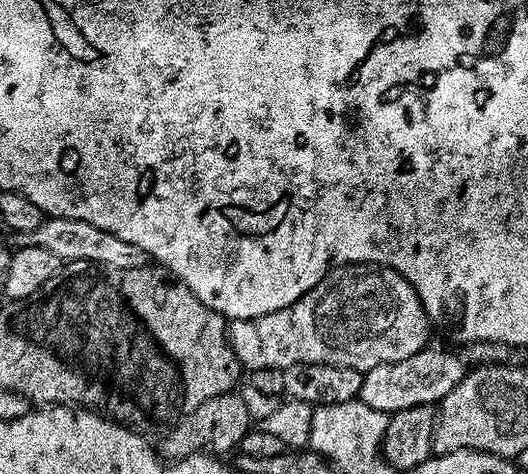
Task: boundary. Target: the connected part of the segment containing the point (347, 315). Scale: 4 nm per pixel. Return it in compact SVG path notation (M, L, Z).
M348 264L332 268L305 296L277 312L256 318L236 318L228 325L227 339L240 367L252 370L281 370L293 364L331 364L364 372L377 364L397 364L417 352L428 349L427 337L432 323L423 310L421 300L405 279L394 270L370 264Z

